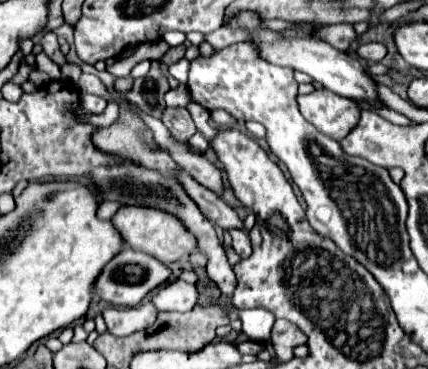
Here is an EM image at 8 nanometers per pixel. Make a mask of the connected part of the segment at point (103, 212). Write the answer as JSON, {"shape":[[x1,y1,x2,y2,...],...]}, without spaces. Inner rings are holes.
{"shape":[[103,200,99,205,97,216,103,220,109,220,114,216,121,206,122,204,119,202]]}

